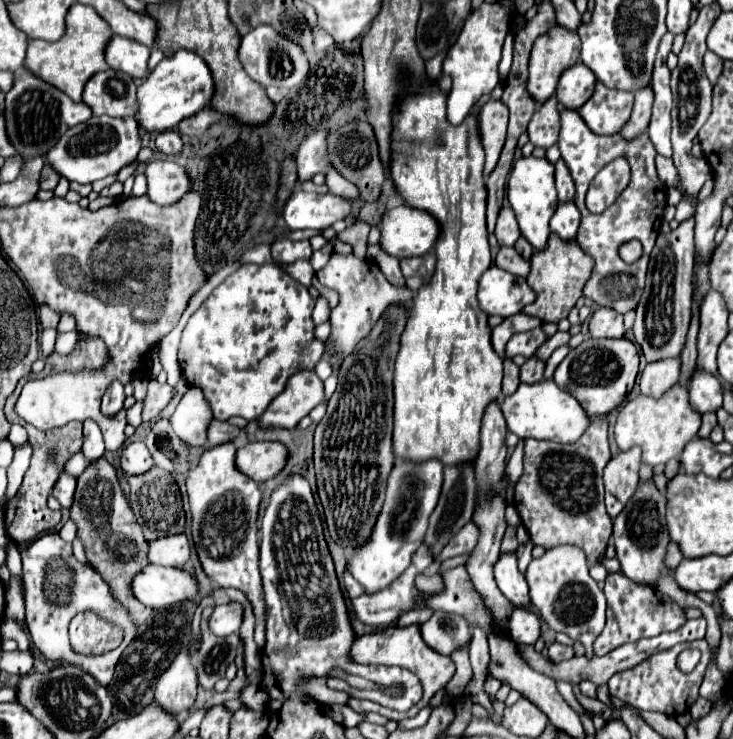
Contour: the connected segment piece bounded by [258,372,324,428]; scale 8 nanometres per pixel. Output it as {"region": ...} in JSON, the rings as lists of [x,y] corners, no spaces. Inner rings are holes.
{"region":[[[298,372],[288,380],[288,388],[272,400],[264,410],[264,416],[258,418],[260,428],[294,428],[316,404],[324,402],[324,384],[314,372]]]}

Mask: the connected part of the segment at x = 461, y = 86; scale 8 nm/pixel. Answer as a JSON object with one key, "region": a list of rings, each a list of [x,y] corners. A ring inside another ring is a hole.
{"region":[[[482,4],[476,12],[468,16],[464,22],[456,42],[450,46],[444,64],[442,74],[452,76],[452,90],[448,96],[448,112],[446,118],[452,124],[460,124],[472,106],[484,96],[490,94],[492,88],[498,84],[498,62],[500,62],[500,50],[502,42],[510,30],[510,16],[508,10],[500,4]]]}

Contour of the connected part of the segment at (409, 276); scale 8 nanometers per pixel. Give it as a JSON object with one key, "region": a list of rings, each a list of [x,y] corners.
{"region":[[[428,252],[428,254],[418,256],[418,258],[404,258],[404,260],[400,260],[400,268],[402,268],[402,274],[406,278],[406,286],[412,292],[418,292],[424,284],[430,282],[430,278],[434,274],[436,254]]]}

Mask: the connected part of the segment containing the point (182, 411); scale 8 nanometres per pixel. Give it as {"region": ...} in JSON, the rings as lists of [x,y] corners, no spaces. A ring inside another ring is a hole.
{"region":[[[190,388],[176,412],[170,418],[170,426],[176,436],[188,446],[206,446],[206,428],[212,420],[212,410],[202,396],[200,388]]]}

